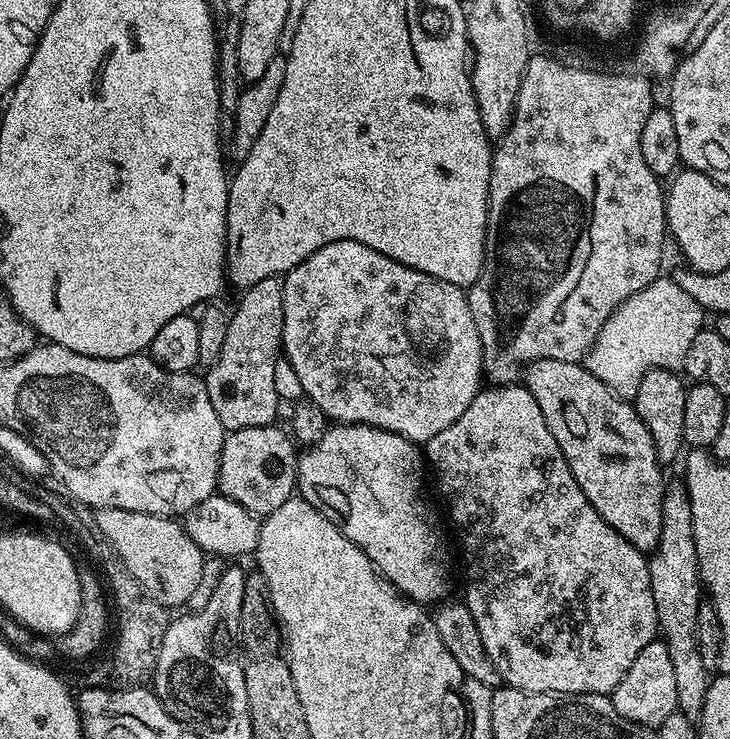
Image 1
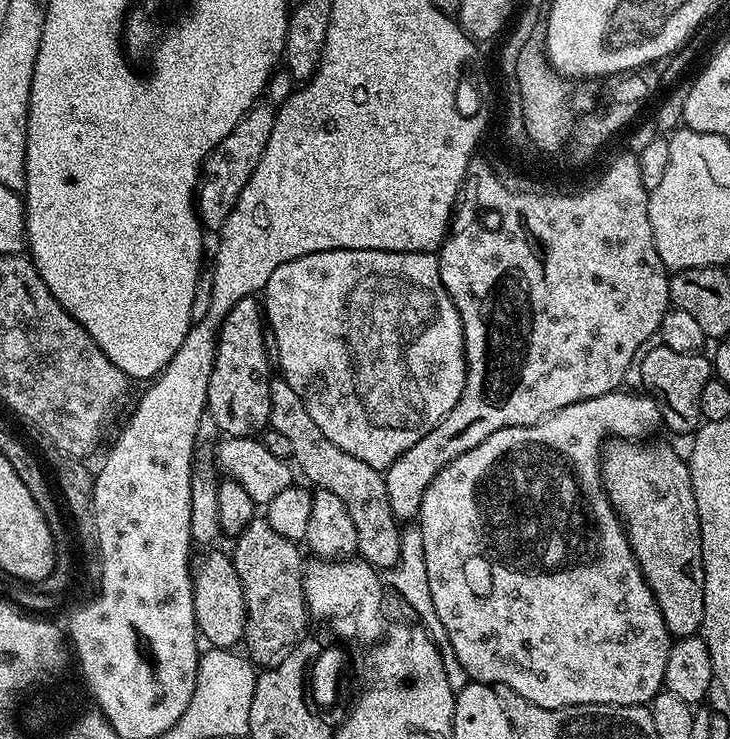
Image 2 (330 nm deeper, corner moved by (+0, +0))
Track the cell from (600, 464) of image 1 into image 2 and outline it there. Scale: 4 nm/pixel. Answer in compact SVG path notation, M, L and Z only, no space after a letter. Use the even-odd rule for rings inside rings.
M608 442L600 458L604 493L624 526L634 558L660 607L669 636L695 636L706 610L702 530L687 459L668 444Z

